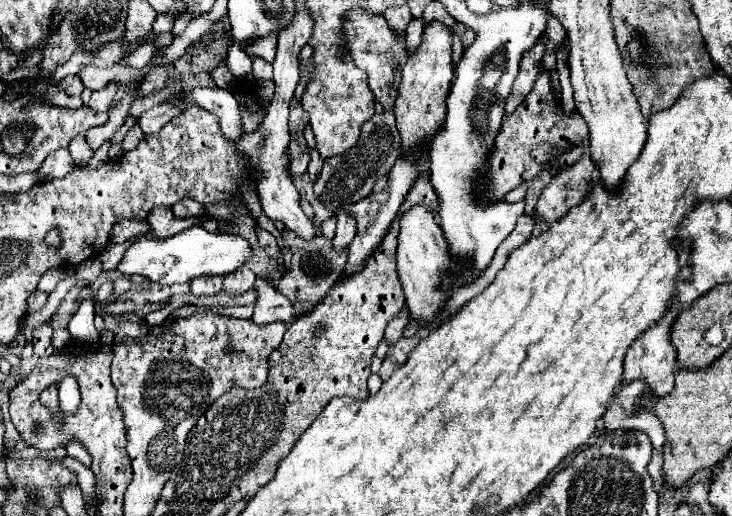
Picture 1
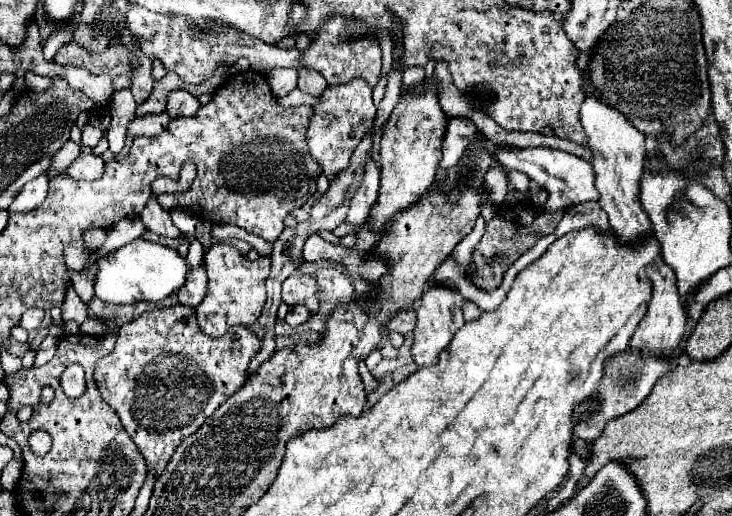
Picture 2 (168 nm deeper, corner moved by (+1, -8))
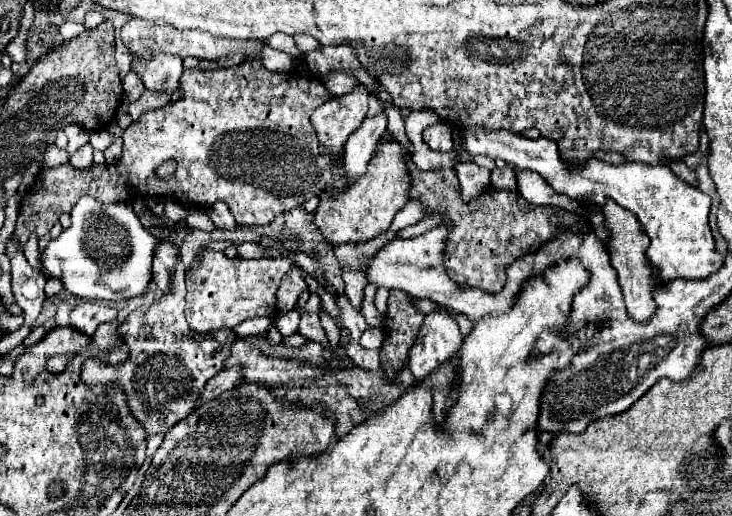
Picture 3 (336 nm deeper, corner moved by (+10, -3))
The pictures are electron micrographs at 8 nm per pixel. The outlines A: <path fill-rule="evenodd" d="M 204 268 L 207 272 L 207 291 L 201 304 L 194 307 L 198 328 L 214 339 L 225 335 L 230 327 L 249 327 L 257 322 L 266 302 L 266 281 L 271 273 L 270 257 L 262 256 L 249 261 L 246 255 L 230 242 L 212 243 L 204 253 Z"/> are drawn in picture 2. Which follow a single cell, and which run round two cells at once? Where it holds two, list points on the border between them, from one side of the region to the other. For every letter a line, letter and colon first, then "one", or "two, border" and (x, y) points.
A: one

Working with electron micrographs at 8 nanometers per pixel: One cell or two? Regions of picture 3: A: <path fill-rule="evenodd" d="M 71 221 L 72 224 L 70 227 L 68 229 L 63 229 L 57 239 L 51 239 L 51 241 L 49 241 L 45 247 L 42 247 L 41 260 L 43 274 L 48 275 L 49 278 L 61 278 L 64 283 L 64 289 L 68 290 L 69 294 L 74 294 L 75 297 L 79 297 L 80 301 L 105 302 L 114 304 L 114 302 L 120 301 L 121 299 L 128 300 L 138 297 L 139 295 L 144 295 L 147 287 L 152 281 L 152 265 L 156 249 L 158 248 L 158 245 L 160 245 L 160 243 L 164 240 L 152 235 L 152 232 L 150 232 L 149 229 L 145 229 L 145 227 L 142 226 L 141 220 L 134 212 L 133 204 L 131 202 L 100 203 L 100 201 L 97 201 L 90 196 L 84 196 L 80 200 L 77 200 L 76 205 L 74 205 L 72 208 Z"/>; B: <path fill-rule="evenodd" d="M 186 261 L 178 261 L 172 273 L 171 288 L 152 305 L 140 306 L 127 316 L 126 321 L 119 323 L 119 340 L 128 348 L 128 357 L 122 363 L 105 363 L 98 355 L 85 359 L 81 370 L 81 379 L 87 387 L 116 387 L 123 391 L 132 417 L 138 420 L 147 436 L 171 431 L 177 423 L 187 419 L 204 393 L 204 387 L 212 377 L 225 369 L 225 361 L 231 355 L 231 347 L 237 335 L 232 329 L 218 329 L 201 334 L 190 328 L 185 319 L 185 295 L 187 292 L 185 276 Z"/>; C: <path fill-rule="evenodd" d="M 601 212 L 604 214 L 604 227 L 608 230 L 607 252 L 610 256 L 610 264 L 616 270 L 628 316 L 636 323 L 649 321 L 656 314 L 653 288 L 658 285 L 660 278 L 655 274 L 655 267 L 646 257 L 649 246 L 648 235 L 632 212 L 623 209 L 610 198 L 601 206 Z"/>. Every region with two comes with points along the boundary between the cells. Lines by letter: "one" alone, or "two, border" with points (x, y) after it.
A: one
B: one
C: one

